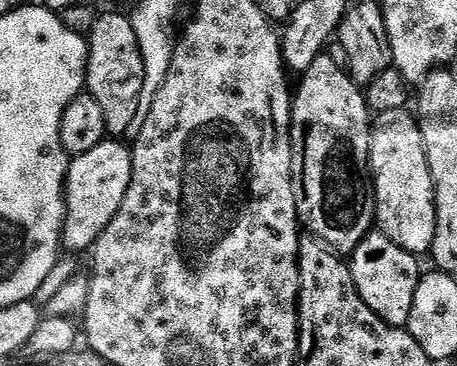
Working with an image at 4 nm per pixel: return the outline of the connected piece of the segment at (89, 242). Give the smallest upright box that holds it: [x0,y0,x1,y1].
[62,140,134,251]

